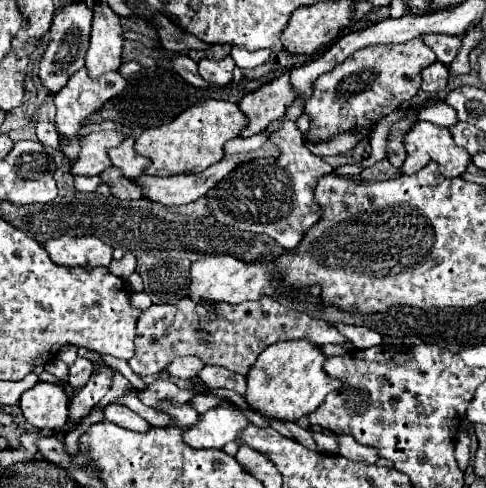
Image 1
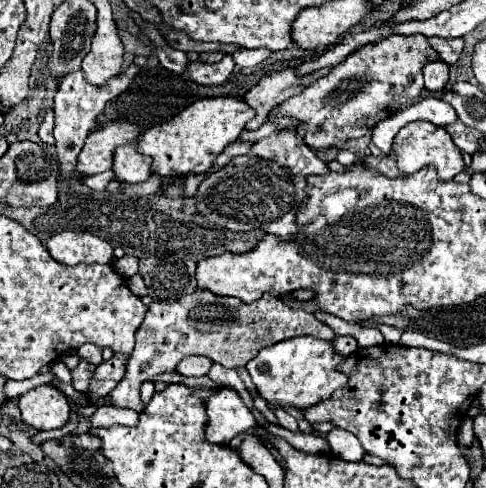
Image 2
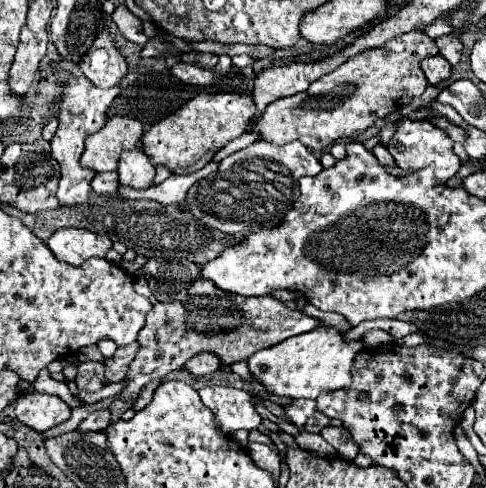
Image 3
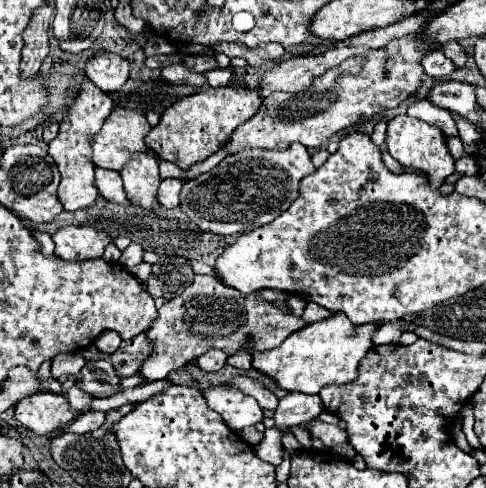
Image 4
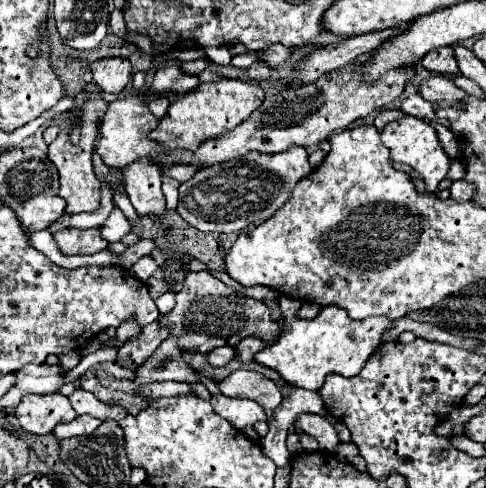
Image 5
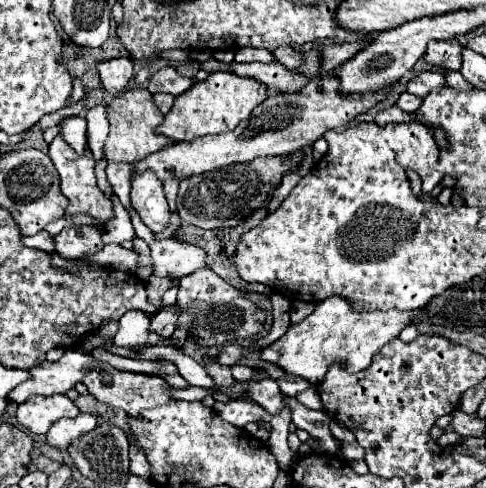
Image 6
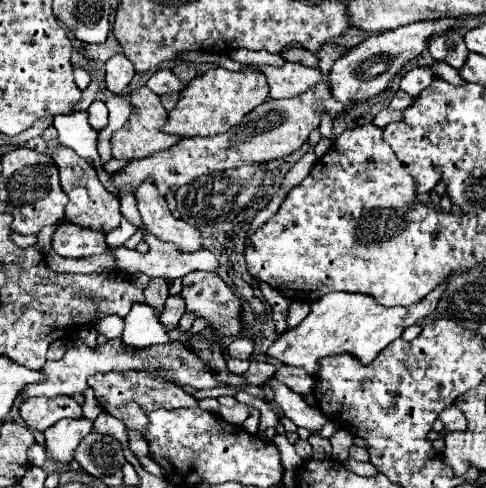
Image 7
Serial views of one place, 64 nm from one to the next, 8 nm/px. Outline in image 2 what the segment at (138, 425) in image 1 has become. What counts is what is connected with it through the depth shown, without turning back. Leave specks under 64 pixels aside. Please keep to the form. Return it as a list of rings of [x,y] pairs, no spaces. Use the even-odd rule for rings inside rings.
[[[104,404],[96,410],[96,414],[90,416],[92,426],[110,426],[110,424],[122,424],[122,426],[136,426],[138,424],[138,412],[132,412],[128,408],[118,408],[112,404]]]

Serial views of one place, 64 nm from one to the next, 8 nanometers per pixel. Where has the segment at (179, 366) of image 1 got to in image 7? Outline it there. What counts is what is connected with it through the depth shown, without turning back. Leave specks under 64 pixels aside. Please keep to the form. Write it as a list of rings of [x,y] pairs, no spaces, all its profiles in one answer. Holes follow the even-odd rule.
[[[236,338],[234,342],[228,344],[226,352],[230,358],[238,358],[238,360],[248,360],[248,356],[254,350],[254,342],[250,338]]]

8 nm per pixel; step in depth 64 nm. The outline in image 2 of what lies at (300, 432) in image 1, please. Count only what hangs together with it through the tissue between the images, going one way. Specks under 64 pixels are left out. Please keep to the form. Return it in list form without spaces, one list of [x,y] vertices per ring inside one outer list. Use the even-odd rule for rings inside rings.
[[[274,410],[274,414],[276,414],[276,418],[278,418],[278,422],[280,422],[280,426],[282,426],[282,428],[286,428],[286,430],[290,430],[290,432],[300,432],[298,422],[296,422],[288,412]]]

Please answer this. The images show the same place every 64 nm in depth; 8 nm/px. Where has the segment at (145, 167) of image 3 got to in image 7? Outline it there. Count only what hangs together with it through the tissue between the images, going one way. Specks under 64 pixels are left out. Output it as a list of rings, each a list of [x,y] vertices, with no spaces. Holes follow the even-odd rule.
[[[144,180],[140,188],[136,188],[134,196],[142,222],[154,236],[158,236],[164,242],[176,244],[180,250],[194,252],[202,248],[202,238],[198,228],[190,226],[184,220],[176,220],[170,214],[164,196],[156,190],[152,180]]]

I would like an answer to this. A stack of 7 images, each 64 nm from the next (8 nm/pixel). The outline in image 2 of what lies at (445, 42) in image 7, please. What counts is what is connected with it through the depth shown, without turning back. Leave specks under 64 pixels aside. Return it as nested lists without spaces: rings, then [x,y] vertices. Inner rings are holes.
[[[436,60],[432,64],[424,66],[424,88],[430,92],[438,92],[448,82],[448,64],[442,60]]]

